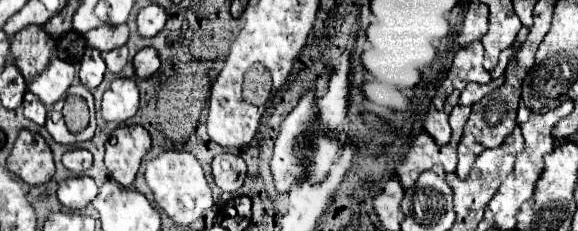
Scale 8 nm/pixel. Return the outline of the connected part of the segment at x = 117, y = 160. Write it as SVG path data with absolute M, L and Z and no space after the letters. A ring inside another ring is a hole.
M118 127L106 143L106 167L112 177L130 187L142 157L150 151L150 135L144 127Z

